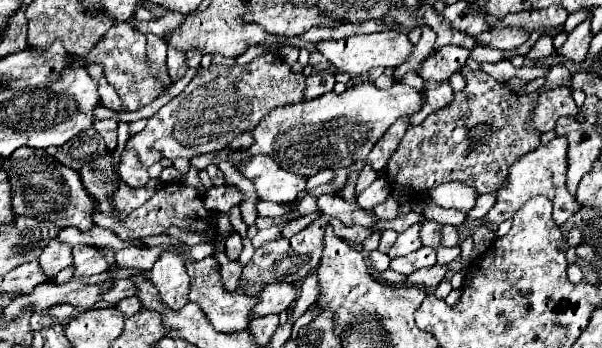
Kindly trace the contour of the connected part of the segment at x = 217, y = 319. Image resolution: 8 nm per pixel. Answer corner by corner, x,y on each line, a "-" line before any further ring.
204,258
200,262
190,262
185,264
188,268
188,276
190,276
190,294
188,294
188,300
190,302
196,302
208,322
212,324
214,330
218,332
240,332
240,330
246,330
250,320
248,320
248,310
256,304
256,300
252,296
236,296
232,292
228,292
222,282
220,282
220,272
216,268
216,258

